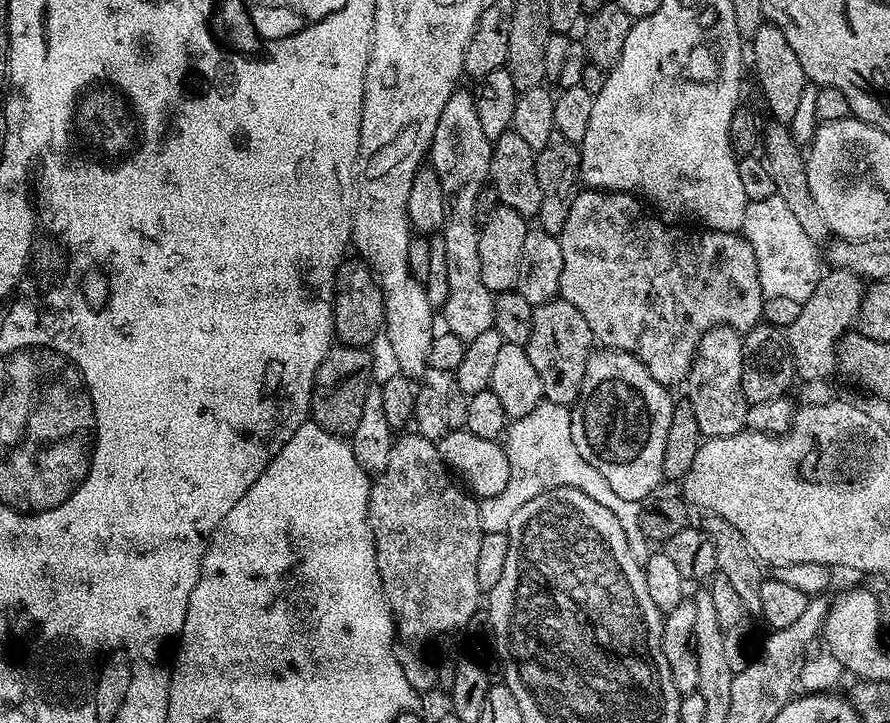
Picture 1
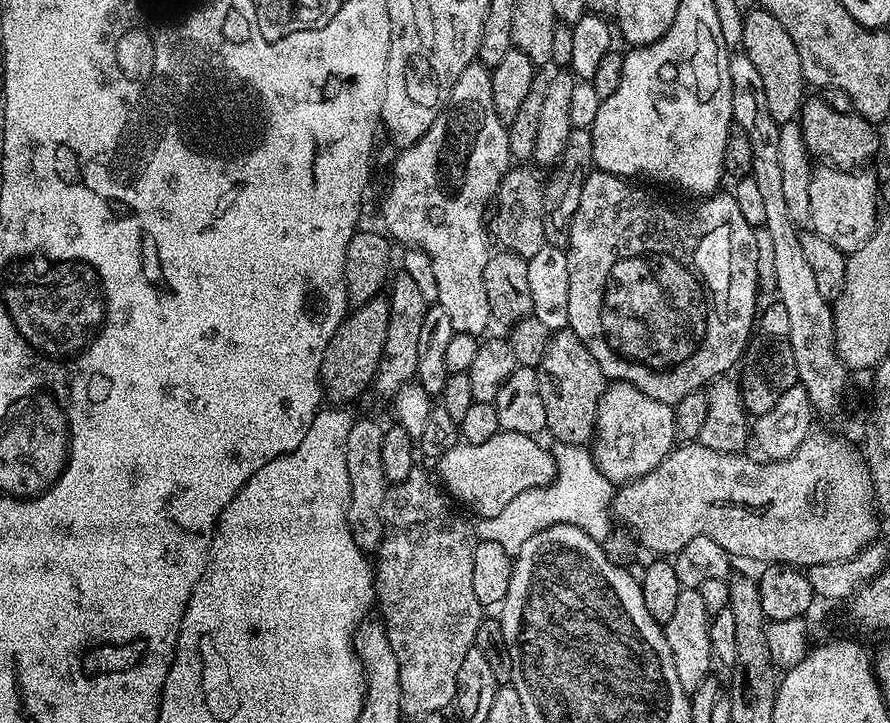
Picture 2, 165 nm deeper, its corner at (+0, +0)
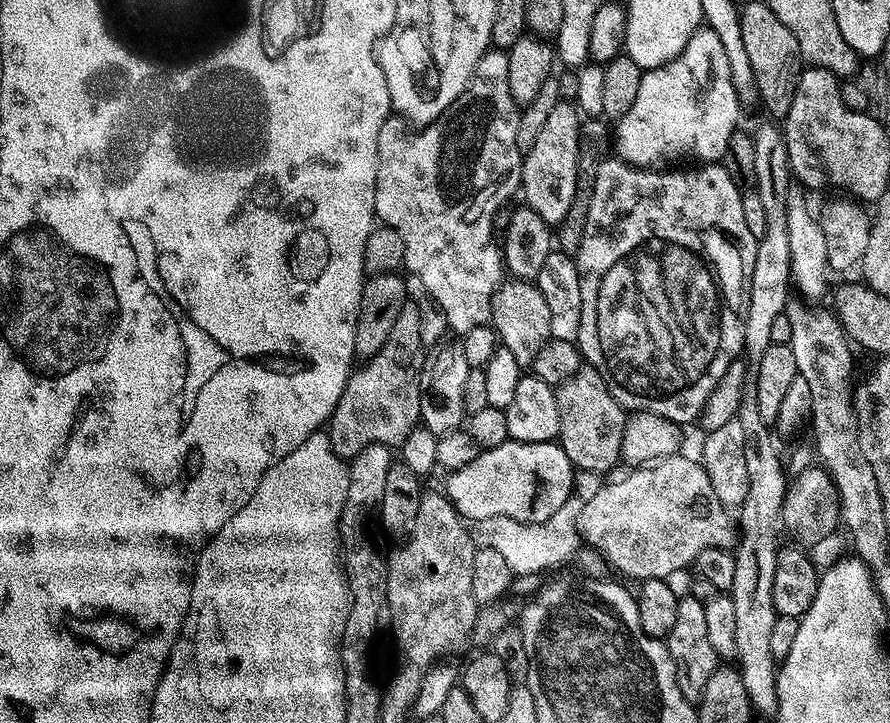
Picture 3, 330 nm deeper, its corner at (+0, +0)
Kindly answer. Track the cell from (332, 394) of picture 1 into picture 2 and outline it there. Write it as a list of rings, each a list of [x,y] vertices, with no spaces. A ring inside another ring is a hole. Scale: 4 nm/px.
[[[381,294],[370,298],[370,302],[353,307],[345,315],[344,320],[334,330],[334,338],[326,346],[326,354],[320,367],[320,386],[325,397],[328,396],[333,405],[348,406],[351,400],[356,400],[375,381],[376,372],[380,369],[380,359],[386,346],[386,326],[388,325],[388,298]]]

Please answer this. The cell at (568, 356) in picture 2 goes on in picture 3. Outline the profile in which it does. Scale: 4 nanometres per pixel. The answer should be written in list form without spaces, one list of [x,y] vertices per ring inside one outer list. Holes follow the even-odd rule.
[[[582,366],[574,378],[556,388],[560,411],[558,443],[570,458],[573,469],[584,472],[608,472],[621,463],[624,431],[628,425],[626,410],[613,396],[598,370]]]

